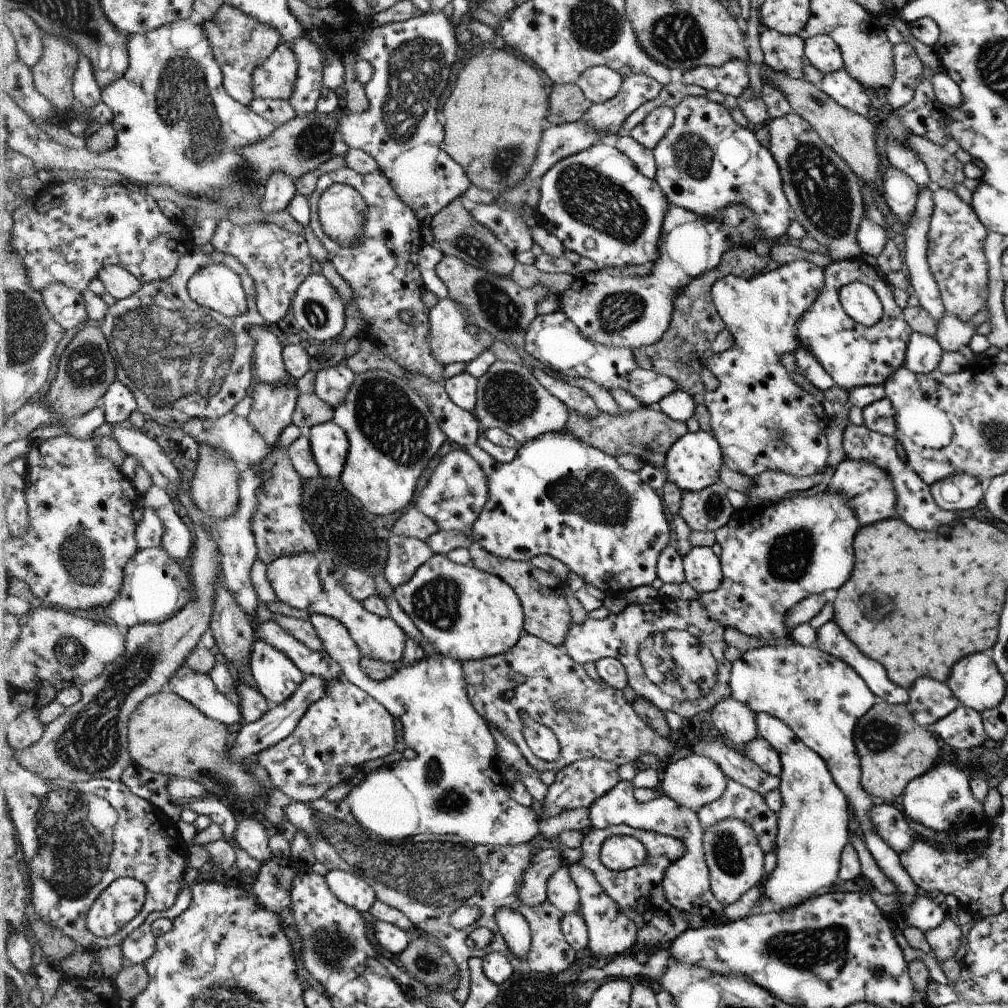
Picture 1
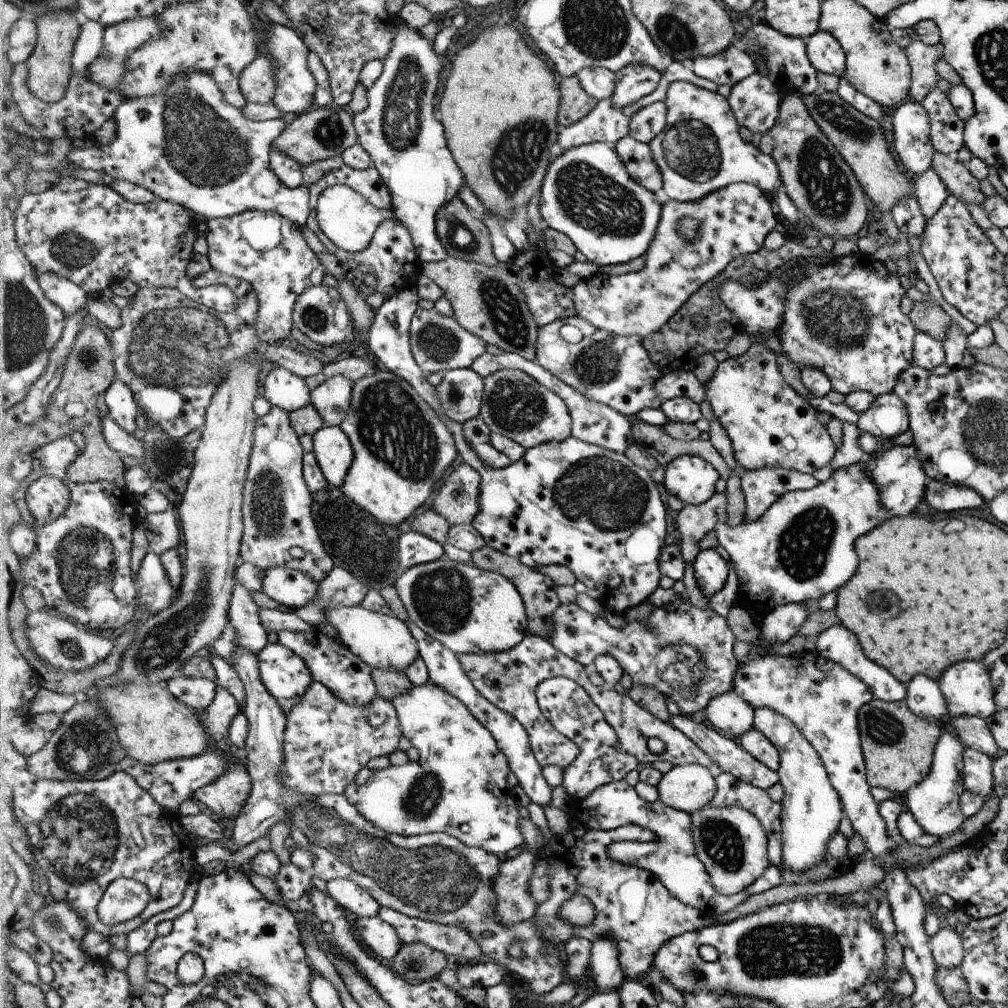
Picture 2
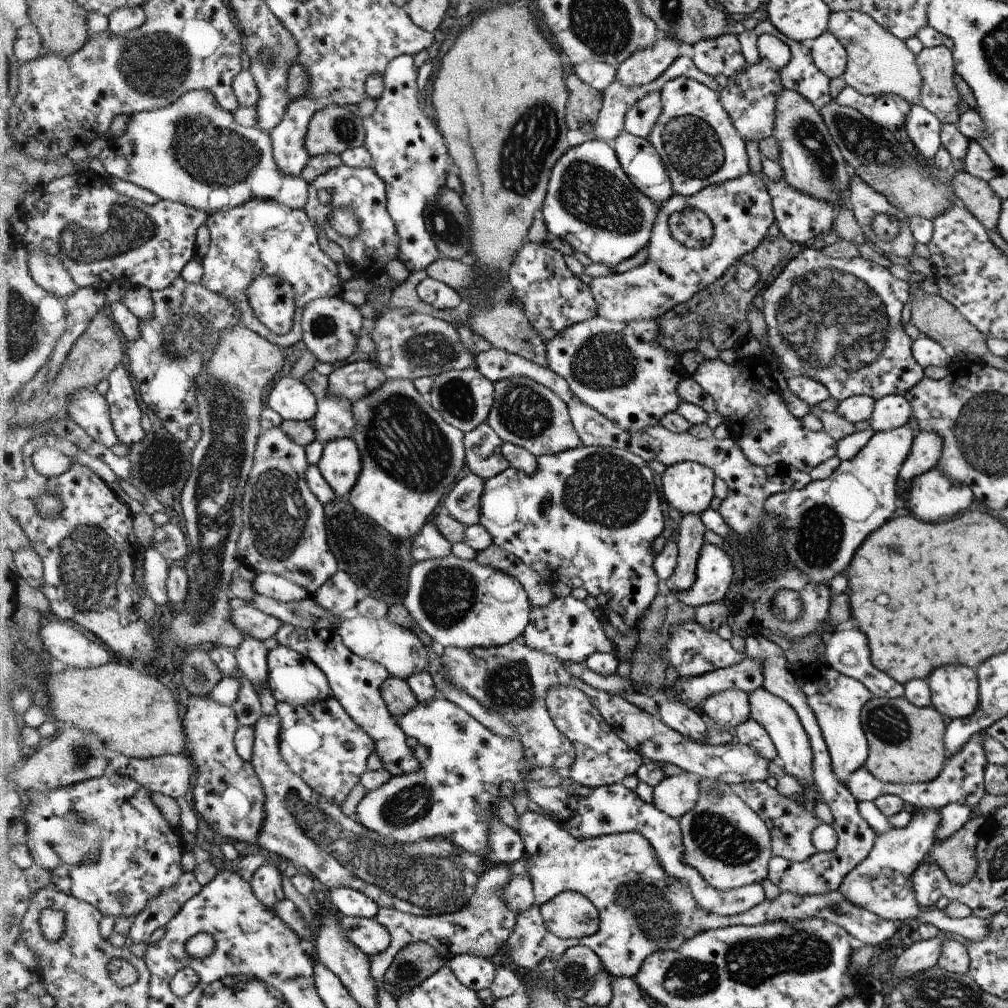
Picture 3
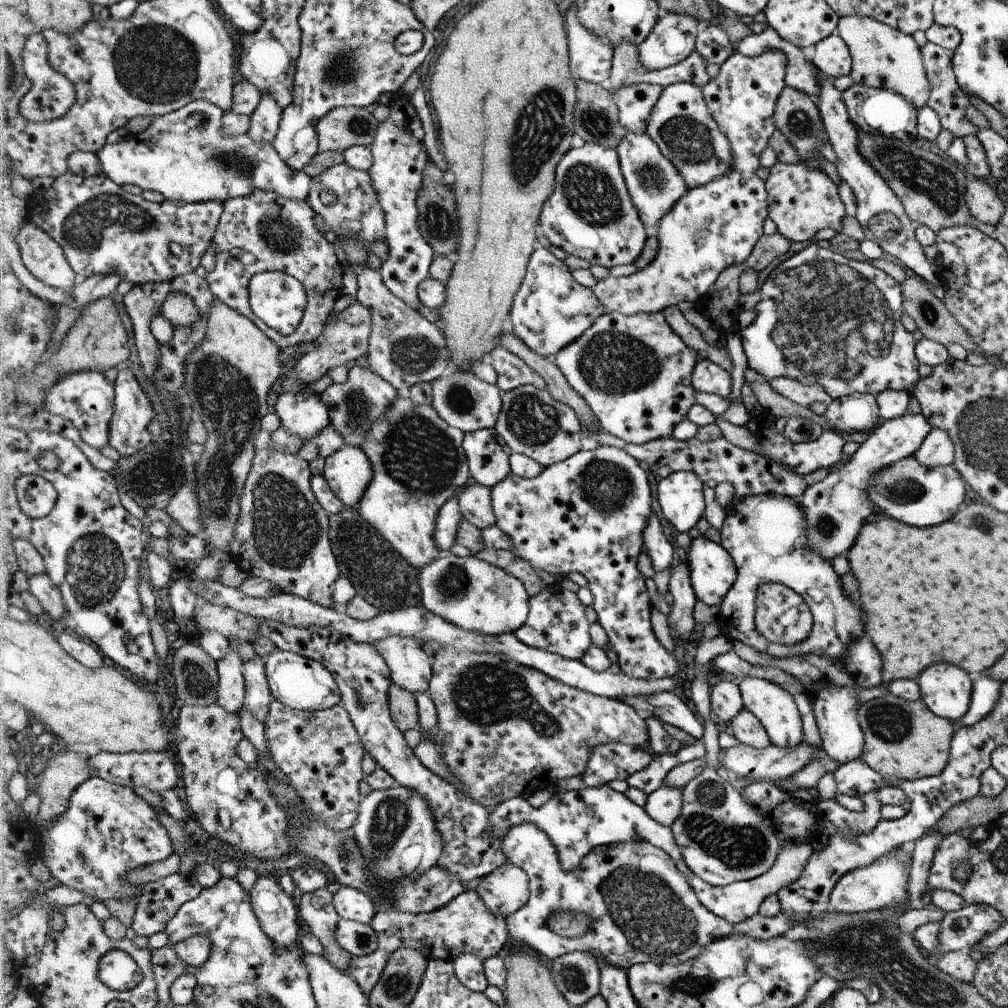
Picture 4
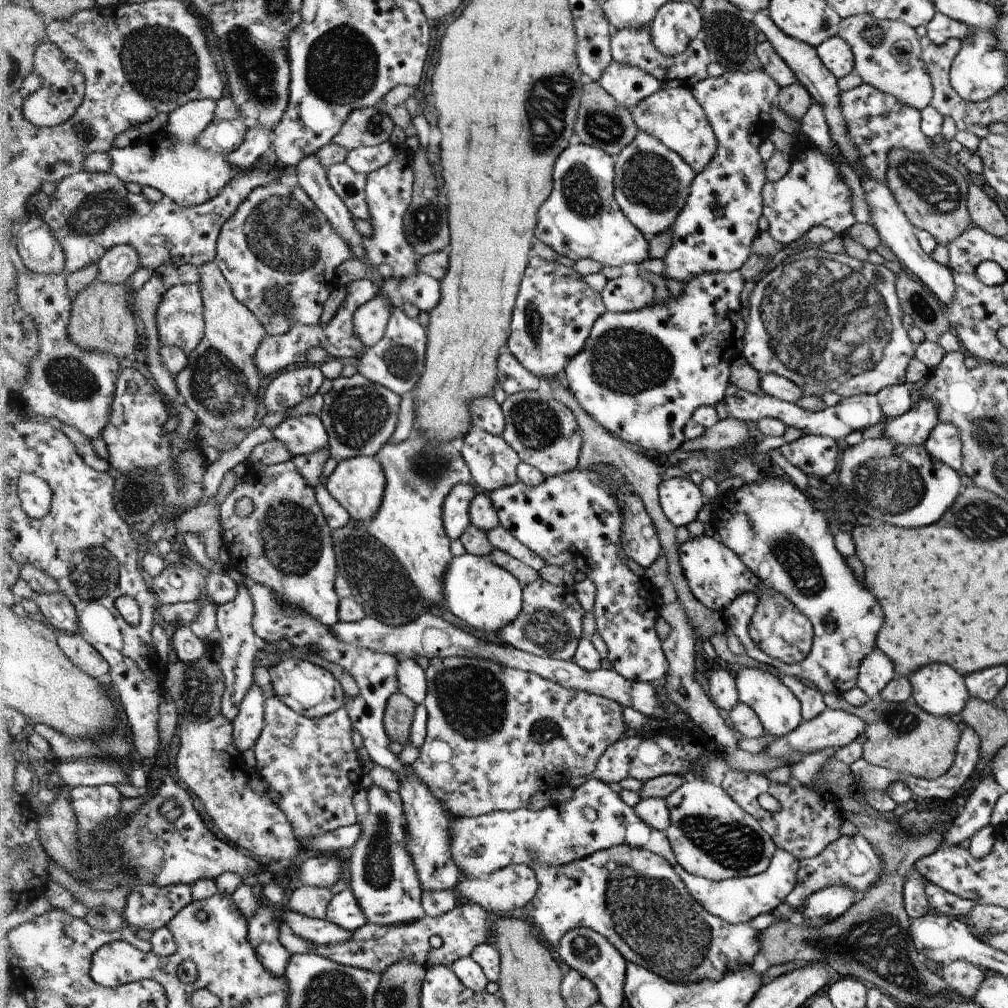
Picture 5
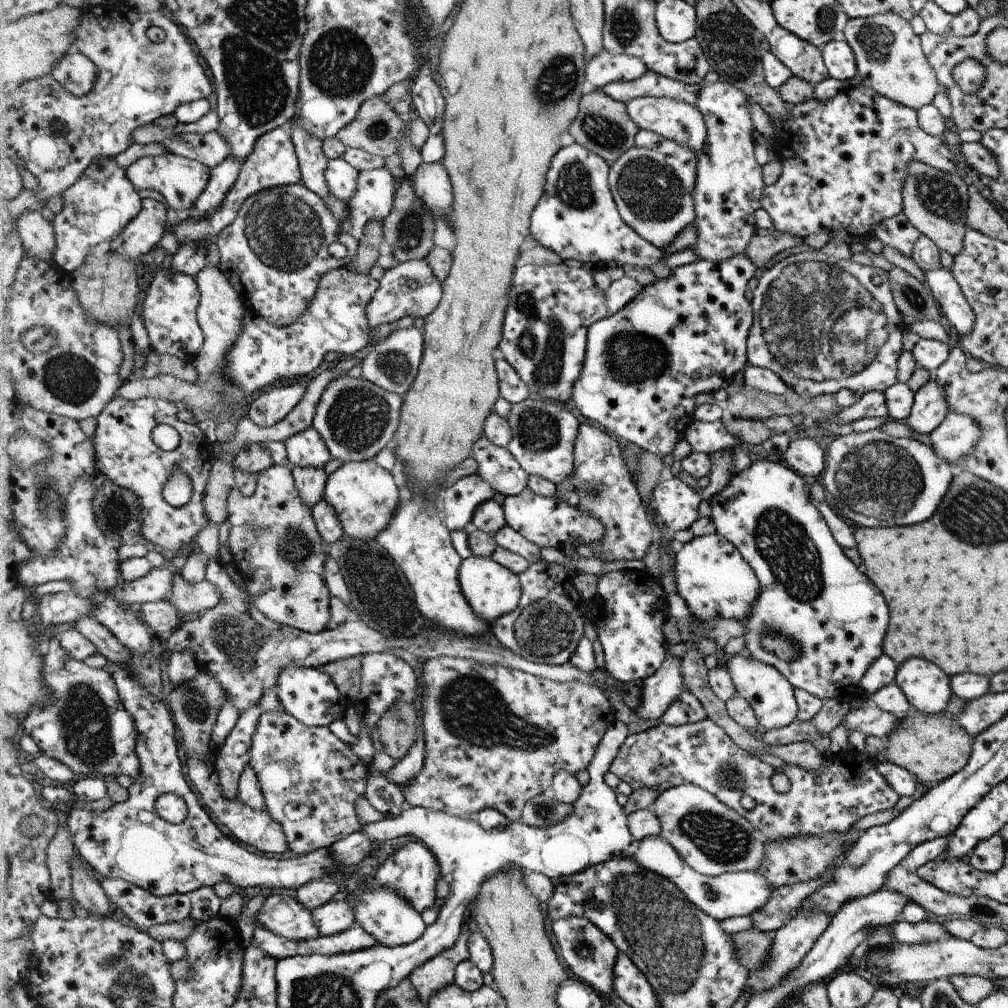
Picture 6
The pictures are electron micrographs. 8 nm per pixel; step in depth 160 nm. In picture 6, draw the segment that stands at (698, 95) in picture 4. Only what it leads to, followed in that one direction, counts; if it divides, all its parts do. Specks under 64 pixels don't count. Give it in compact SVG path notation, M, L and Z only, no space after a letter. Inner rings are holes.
M636 97L626 103L628 114L640 129L656 131L663 137L674 139L681 145L690 147L696 154L703 150L707 142L707 123L702 111L696 105L668 97Z

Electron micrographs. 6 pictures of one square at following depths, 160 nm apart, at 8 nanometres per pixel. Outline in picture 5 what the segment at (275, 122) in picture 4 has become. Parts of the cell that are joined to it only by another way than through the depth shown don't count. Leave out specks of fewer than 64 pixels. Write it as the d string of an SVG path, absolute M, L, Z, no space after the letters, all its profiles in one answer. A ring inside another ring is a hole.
M255 125L245 132L244 144L229 154L231 165L236 171L250 169L262 156L272 149L272 132Z

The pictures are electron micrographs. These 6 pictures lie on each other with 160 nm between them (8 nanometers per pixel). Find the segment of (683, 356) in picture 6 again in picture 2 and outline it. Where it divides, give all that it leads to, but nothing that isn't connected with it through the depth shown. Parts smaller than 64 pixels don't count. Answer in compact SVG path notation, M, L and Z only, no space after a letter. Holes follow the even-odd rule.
M576 315L569 318L558 318L555 322L538 328L535 361L568 386L576 388L578 392L598 403L610 406L623 416L635 416L644 408L659 408L663 402L654 390L656 378L660 378L663 374L660 368L656 368L656 364L652 362L642 340L638 336L624 338L624 336L608 334L608 330L600 330L598 326L592 326L590 322Z

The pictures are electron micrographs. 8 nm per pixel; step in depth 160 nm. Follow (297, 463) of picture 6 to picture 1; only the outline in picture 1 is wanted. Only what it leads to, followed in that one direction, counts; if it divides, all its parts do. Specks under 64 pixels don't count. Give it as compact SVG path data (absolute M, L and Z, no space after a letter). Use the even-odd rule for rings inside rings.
M252 326L252 337L257 342L254 350L255 382L268 383L275 387L288 382L296 384L296 380L287 373L281 355L282 346L268 326Z

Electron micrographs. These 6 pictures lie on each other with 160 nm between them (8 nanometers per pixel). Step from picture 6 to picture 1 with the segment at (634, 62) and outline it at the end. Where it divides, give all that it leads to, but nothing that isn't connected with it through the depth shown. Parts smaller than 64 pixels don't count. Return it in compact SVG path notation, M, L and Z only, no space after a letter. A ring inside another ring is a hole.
M662 105L651 110L639 125L631 130L629 135L635 138L642 146L653 149L660 142L661 136L668 132L674 122L675 112L672 107Z

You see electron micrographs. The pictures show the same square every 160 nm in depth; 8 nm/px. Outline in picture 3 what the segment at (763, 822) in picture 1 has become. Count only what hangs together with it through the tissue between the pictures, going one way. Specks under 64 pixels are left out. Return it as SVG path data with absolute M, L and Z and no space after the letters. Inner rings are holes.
M752 781L738 783L732 786L732 790L741 798L756 814L759 814L771 829L773 849L776 857L782 857L790 862L802 862L808 860L817 852L810 834L821 820L803 806L788 796L781 795L775 788L771 788L766 781Z

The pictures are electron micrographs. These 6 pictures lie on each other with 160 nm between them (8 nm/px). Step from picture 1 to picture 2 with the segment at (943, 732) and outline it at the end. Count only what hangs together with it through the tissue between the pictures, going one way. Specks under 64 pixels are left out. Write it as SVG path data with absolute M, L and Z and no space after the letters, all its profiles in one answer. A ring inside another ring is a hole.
M956 716L946 720L950 730L954 731L966 748L978 750L990 757L996 756L999 746L986 720L978 716Z

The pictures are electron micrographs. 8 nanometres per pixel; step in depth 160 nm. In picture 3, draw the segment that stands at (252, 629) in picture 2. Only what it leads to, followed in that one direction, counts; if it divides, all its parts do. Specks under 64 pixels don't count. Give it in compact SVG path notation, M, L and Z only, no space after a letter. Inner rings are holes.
M248 635L242 648L236 650L239 670L252 683L257 695L267 682L267 652L261 640Z

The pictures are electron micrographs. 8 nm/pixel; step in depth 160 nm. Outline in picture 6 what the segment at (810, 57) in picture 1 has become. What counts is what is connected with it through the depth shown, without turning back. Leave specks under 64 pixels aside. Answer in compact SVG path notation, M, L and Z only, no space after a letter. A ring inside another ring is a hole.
M838 38L824 45L821 48L821 57L832 78L843 81L858 73L855 51L846 40Z

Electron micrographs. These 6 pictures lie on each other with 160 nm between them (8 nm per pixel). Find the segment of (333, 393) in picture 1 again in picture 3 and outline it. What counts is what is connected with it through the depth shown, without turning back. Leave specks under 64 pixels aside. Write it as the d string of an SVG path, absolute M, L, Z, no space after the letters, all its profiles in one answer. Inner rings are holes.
M327 392L317 399L317 411L312 422L317 434L316 440L320 444L334 439L351 438L355 425L351 405L348 399L328 395Z

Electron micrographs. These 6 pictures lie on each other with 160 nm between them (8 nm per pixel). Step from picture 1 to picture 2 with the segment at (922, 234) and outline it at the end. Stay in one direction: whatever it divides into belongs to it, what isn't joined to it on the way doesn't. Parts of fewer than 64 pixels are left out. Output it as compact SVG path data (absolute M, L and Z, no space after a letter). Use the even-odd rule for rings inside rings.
M932 168L916 178L915 196L919 200L924 220L928 222L944 205L949 193L944 186L944 182L940 180Z

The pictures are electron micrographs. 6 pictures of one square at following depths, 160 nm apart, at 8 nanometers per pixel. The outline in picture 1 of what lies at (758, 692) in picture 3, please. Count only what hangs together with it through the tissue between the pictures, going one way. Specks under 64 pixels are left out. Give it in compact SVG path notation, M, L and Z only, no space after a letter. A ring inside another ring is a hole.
M757 713L755 716L757 734L764 737L776 749L781 758L781 775L779 789L782 806L777 812L777 866L772 875L762 884L762 894L772 904L776 905L774 911L783 911L799 905L802 901L819 894L822 889L832 890L839 882L839 866L842 864L842 852L849 843L850 803L839 786L832 778L830 768L815 750L807 745L795 731L782 719L768 713Z

